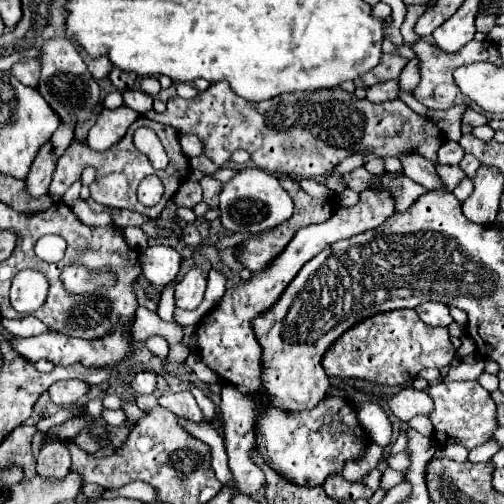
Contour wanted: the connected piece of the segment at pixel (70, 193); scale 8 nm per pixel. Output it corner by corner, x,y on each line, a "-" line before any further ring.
80,180
78,182
74,182
68,190
66,190
66,194
62,196
62,202
66,204
66,206
72,206
76,200
80,200

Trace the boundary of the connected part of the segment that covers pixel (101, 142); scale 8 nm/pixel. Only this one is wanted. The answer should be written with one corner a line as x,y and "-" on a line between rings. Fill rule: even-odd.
120,106
116,110
108,110
102,108
102,112
98,114
96,124
90,128
86,142
90,144
90,148
94,150
108,150
110,146
114,146
130,128
130,124
138,118
140,114
134,112
128,106

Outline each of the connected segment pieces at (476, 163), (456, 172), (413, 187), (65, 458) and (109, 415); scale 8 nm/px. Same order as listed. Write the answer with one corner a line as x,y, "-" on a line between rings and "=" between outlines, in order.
466,154
466,156
462,158
460,166
462,166
462,170
466,172
466,176
468,176
468,178
472,178
472,176
476,174
476,170
480,168
480,160
478,160
476,156
472,156
472,154
=
437,165
436,171
448,192
452,192
454,188
465,178
465,173
459,165
=
384,172
382,178
374,180
374,184
370,184
368,188
382,190
382,192
388,190
388,194
394,198
396,212
406,212
408,206
414,204
414,198
424,194
424,188
420,188
420,184
412,182
408,176
398,174
398,178
394,178
394,174
390,172
=
64,442
46,444
36,458
36,474
64,480
70,472
70,452
=
102,410
102,420
110,426
120,426
126,422
126,416
122,410

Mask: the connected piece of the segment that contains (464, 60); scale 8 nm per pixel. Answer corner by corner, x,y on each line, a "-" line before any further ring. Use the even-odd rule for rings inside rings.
420,40
416,46
412,46
412,50
416,52
418,60
420,60
420,82
418,86
414,88
414,98
424,104
428,110
448,110
452,108
454,104
470,104
470,100
456,88
454,84
454,78
452,78
452,72
458,68
458,66
466,66
466,64
474,64
474,62
494,62
494,64
502,64
502,60
498,58
498,50
496,50
496,44
492,42
478,42
478,40
472,40
470,44
466,44
464,48
460,48
458,52
444,52
442,48
438,46
432,46
424,40

